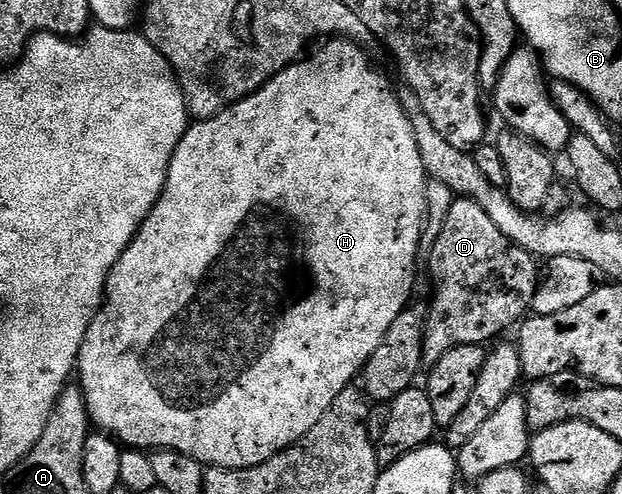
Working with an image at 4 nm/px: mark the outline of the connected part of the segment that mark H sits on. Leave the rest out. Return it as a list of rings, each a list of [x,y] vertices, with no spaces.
[[[335,40],[330,44],[331,50],[319,50],[315,58],[303,56],[297,64],[284,67],[282,73],[274,76],[267,82],[265,88],[260,88],[254,94],[243,99],[241,104],[228,106],[222,114],[214,114],[210,120],[199,120],[193,128],[188,129],[186,135],[179,141],[178,151],[171,157],[169,177],[163,185],[163,193],[160,202],[154,210],[147,213],[146,223],[139,228],[137,240],[132,242],[131,249],[123,253],[122,258],[117,260],[115,269],[107,277],[107,289],[105,291],[105,312],[100,313],[96,321],[91,323],[91,330],[85,336],[81,351],[81,370],[83,366],[83,382],[81,389],[85,400],[89,403],[91,421],[100,431],[114,436],[120,443],[129,444],[132,450],[154,452],[157,450],[178,450],[179,453],[196,458],[204,467],[230,466],[242,468],[244,466],[256,466],[265,464],[267,458],[277,456],[285,448],[289,448],[292,442],[296,442],[300,434],[309,432],[321,420],[324,410],[331,407],[331,402],[337,400],[339,393],[348,389],[351,382],[356,381],[357,372],[362,371],[364,365],[371,359],[371,354],[377,352],[379,340],[385,336],[385,332],[392,326],[396,314],[405,308],[403,298],[411,294],[411,258],[419,254],[419,242],[421,246],[421,219],[427,213],[427,175],[426,161],[421,160],[421,142],[411,138],[411,118],[403,114],[399,106],[395,106],[395,94],[387,90],[387,78],[379,74],[375,66],[367,58],[363,58],[362,49],[357,48],[356,43],[350,40]]]

